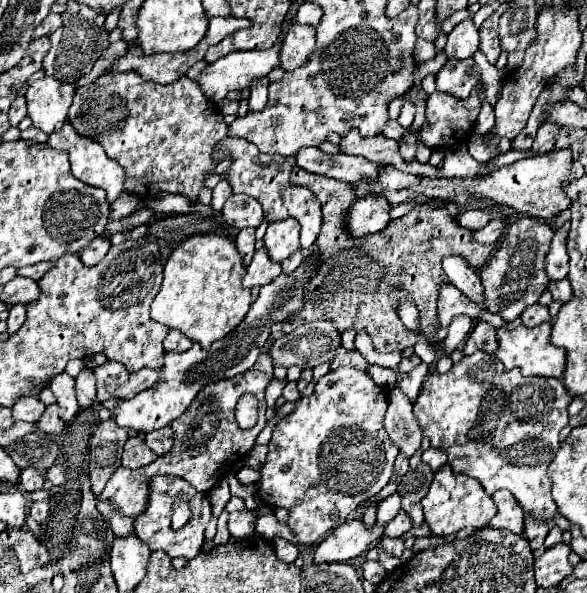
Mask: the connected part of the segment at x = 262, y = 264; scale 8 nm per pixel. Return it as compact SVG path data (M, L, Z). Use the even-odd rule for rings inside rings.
M261 249L253 255L253 261L247 267L247 275L243 279L243 285L249 289L255 285L263 287L263 285L269 285L269 281L273 281L279 275L281 275L281 263L271 261L267 255L267 249Z

